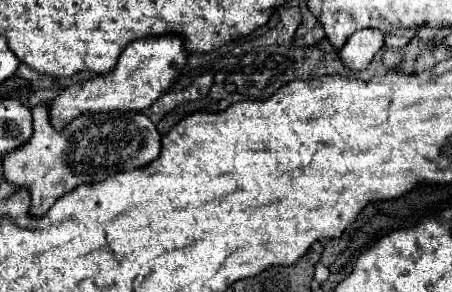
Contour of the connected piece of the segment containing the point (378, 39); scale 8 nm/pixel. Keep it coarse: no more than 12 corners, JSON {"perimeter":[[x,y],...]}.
{"perimeter":[[360,30],[340,56],[352,70],[368,68],[384,46],[380,30]]}

